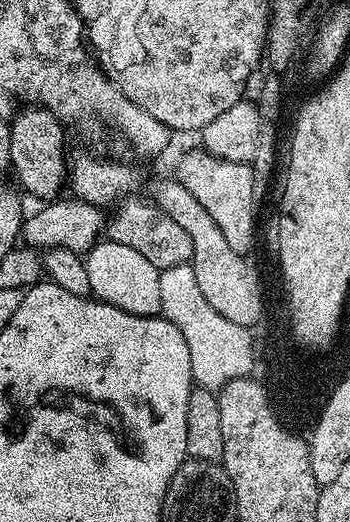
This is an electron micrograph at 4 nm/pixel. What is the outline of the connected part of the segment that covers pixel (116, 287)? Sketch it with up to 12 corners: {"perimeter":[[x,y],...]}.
{"perimeter":[[100,240],[85,255],[91,294],[142,318],[161,311],[159,269]]}

